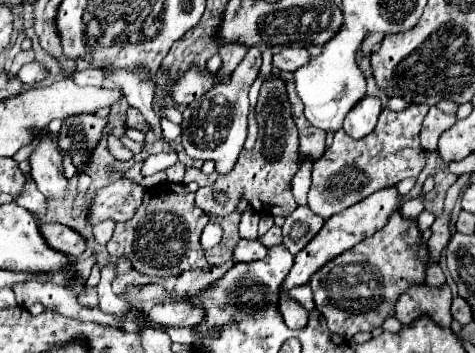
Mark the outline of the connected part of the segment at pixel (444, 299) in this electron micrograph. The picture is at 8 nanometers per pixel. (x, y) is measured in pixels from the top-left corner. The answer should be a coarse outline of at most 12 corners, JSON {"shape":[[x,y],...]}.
{"shape":[[410,285],[396,301],[396,319],[430,315],[448,327],[450,287]]}

